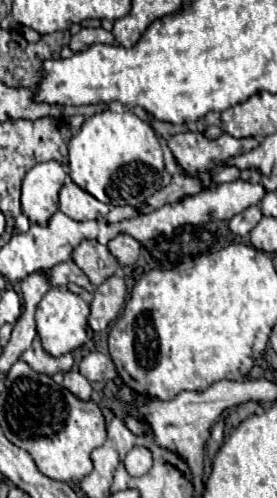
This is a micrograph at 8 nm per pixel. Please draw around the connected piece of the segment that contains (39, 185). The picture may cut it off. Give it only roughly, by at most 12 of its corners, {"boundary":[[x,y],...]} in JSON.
{"boundary":[[37,163],[23,179],[21,209],[47,225],[59,209],[65,171]]}

